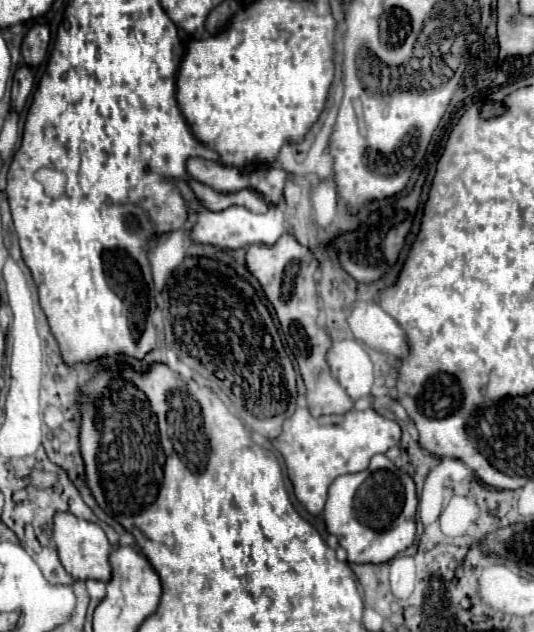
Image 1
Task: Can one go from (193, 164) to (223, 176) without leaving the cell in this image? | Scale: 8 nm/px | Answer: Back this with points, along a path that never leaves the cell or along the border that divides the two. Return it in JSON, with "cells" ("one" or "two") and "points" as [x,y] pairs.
{"cells":"one","points":[[208,174]]}

